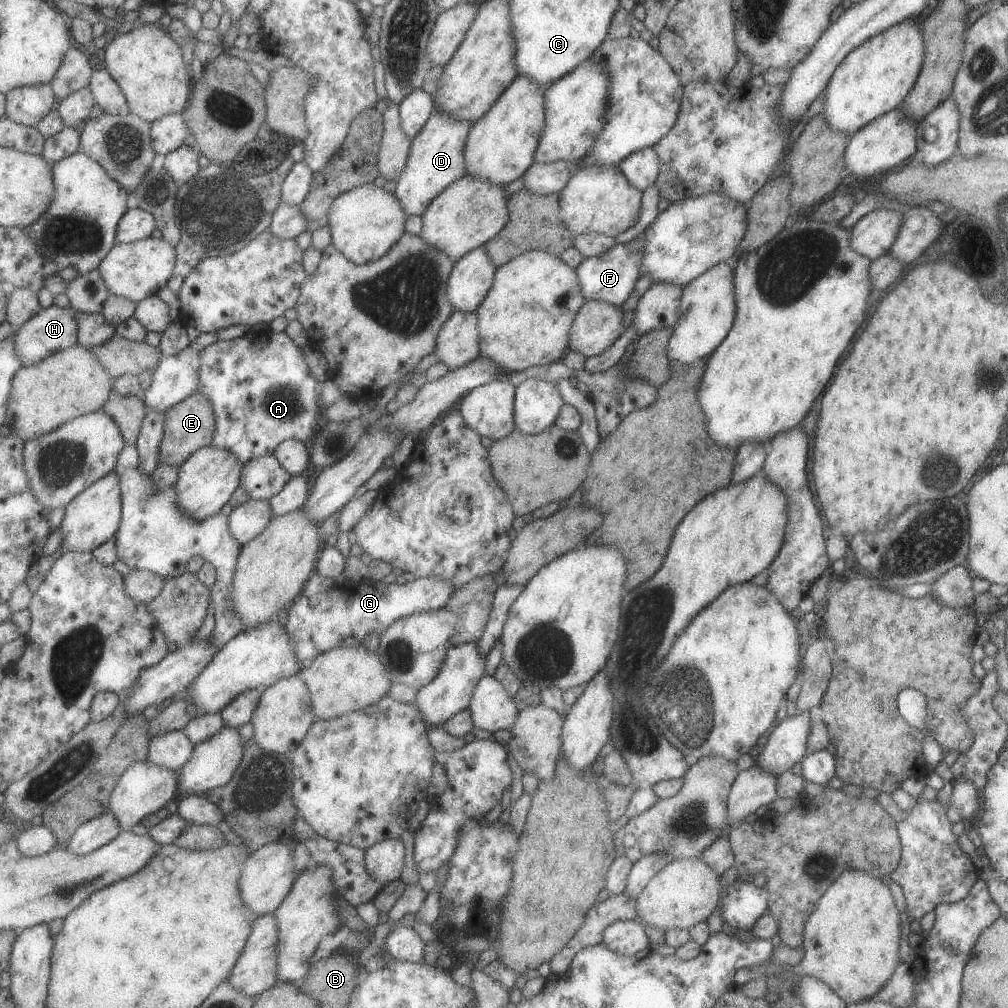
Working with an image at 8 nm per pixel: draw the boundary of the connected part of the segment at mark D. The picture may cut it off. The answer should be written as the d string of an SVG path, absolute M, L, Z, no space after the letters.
M434 110L423 130L412 140L411 154L403 176L396 180L394 193L407 214L424 215L435 197L466 173L464 145L474 122L456 119L445 111Z

